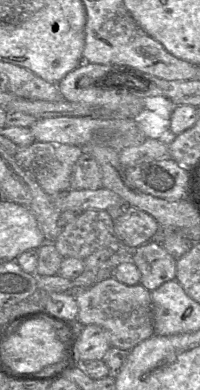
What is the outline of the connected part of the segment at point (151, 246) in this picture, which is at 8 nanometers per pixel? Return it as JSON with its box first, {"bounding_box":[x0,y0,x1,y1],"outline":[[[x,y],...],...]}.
{"bounding_box":[127,240,177,291],"outline":[[[151,240],[128,252],[127,258],[137,266],[140,284],[149,291],[176,279],[177,260],[166,251],[159,240]]]}

